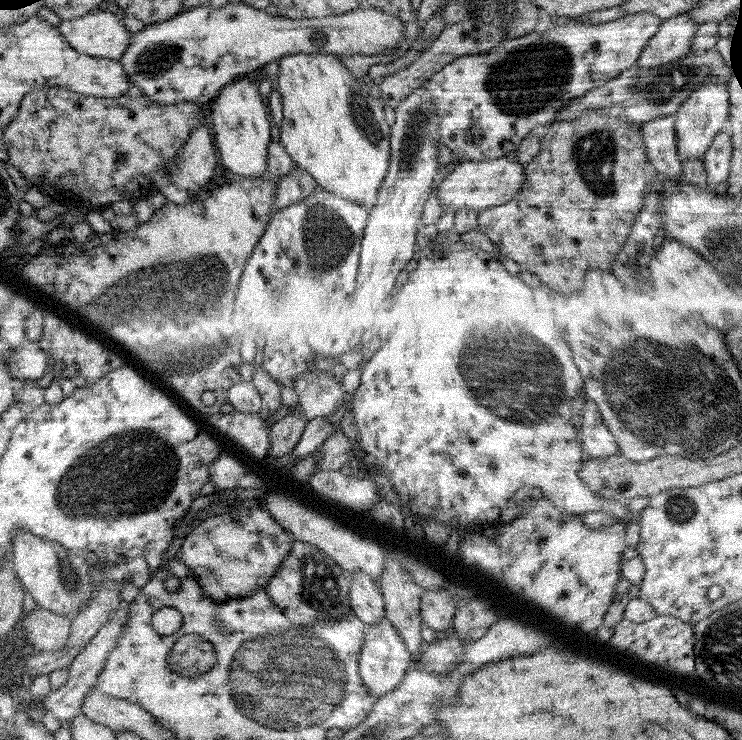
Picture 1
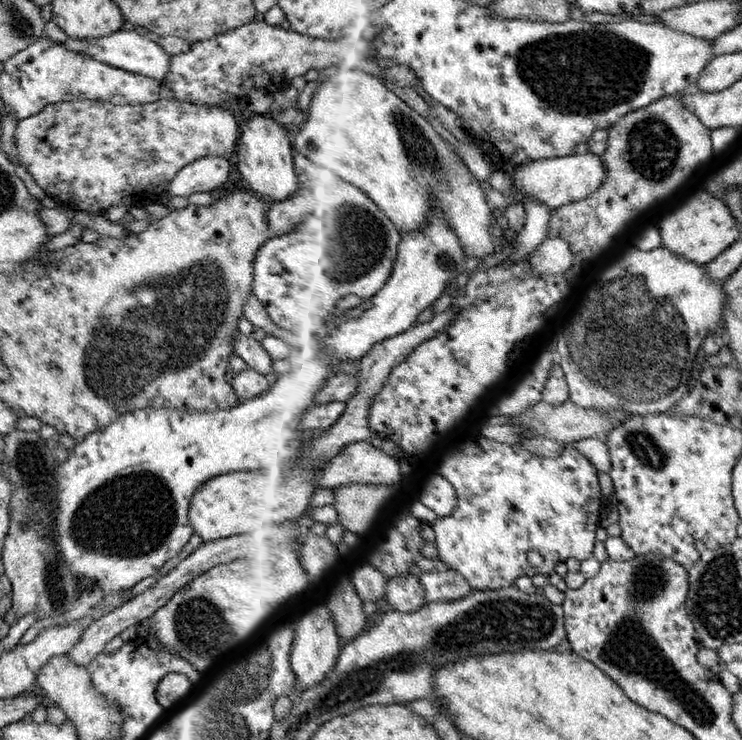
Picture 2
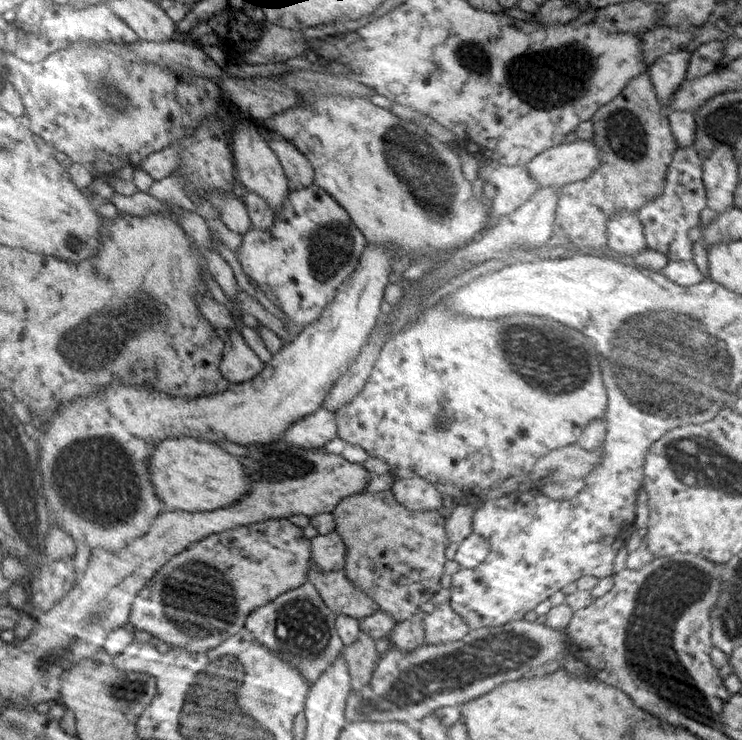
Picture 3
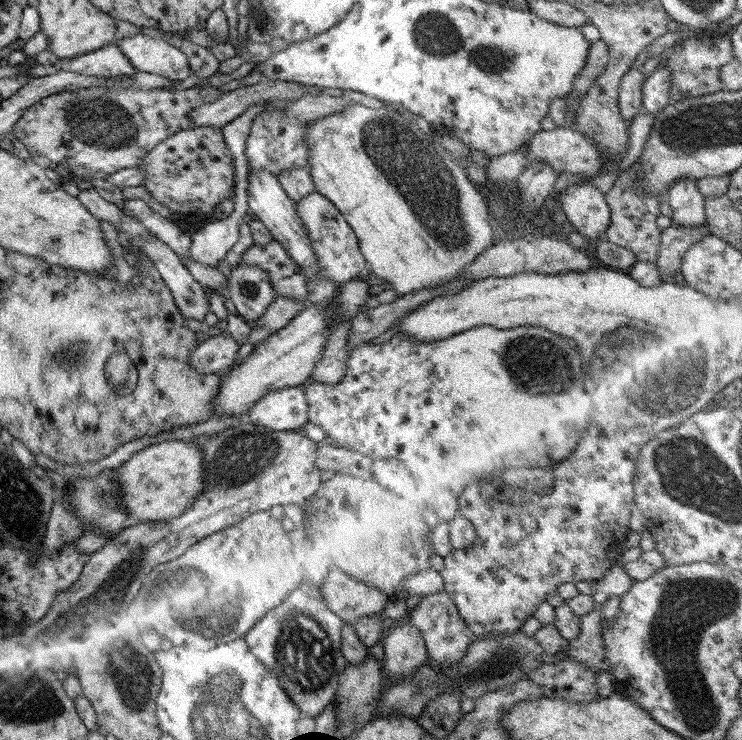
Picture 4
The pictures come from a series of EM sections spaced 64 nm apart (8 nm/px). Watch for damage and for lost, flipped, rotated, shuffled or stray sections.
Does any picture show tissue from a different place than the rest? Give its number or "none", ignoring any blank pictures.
none

